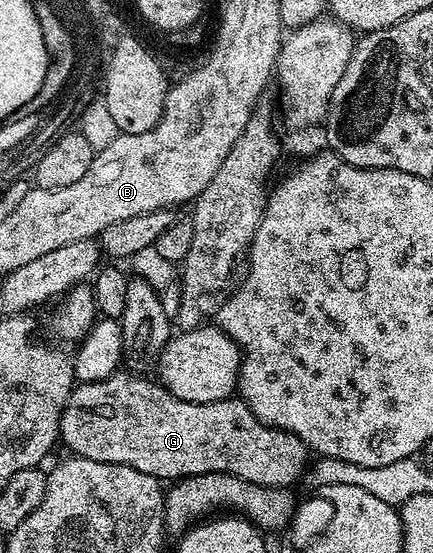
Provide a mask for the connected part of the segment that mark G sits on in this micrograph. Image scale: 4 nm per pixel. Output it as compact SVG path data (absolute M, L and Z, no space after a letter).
M118 371L112 373L107 379L99 379L98 381L86 381L78 384L74 388L72 395L69 397L68 403L61 416L61 436L60 444L69 448L70 454L78 457L86 457L87 459L95 459L99 463L115 463L116 465L126 465L127 467L135 467L135 471L143 471L143 475L151 475L162 483L172 483L183 477L194 477L195 475L203 475L204 473L226 473L227 475L235 475L239 479L247 479L247 483L255 483L263 487L275 487L283 489L293 487L302 480L303 474L311 461L311 450L309 446L303 443L303 439L299 439L293 433L288 433L282 429L276 429L270 425L265 425L251 411L251 407L240 399L230 399L228 401L212 401L211 403L191 403L179 399L175 395L171 395L169 390L160 383L152 385L144 376L134 375L129 371Z

